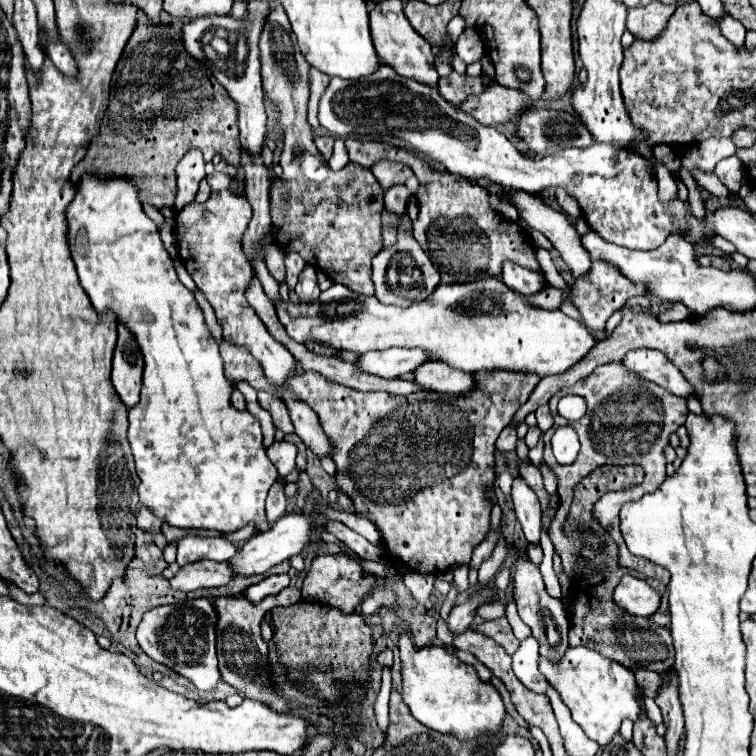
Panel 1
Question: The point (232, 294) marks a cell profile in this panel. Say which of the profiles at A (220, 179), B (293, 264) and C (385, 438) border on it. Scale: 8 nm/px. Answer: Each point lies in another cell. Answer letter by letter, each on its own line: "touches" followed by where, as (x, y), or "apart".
A: touches (223, 189)
B: apart
C: touches (311, 409)

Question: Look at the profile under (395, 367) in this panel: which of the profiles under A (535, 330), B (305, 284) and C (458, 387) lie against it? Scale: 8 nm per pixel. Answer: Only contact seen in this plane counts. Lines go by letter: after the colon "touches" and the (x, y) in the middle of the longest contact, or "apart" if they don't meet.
A: touches (399, 347)
B: apart
C: touches (419, 365)

